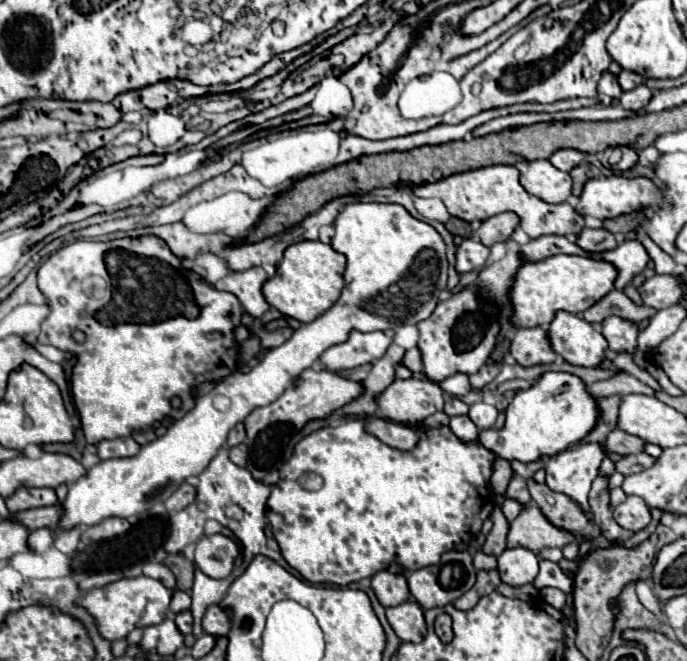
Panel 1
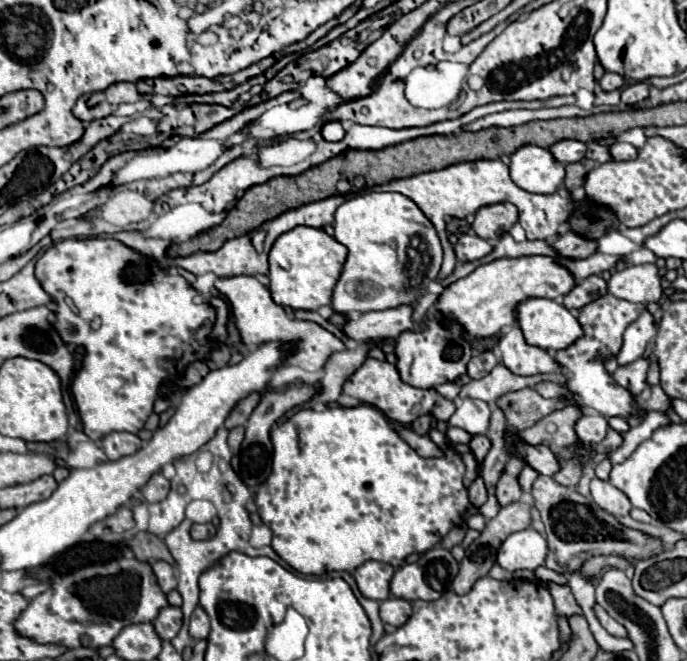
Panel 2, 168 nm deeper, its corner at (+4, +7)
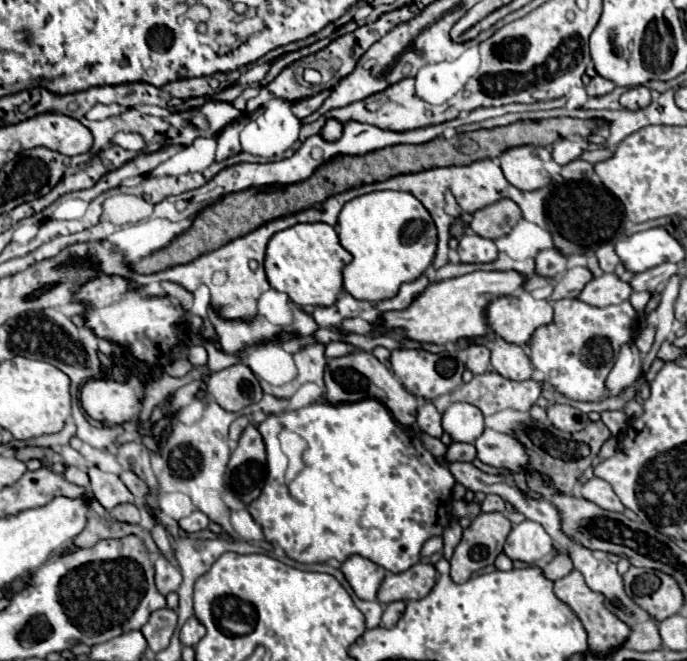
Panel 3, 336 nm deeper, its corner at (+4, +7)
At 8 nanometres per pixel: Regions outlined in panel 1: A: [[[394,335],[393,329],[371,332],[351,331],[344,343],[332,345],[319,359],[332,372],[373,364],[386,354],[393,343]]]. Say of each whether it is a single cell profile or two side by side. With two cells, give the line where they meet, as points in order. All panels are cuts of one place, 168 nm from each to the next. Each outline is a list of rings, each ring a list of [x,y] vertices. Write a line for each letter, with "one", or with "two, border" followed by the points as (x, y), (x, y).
A: one

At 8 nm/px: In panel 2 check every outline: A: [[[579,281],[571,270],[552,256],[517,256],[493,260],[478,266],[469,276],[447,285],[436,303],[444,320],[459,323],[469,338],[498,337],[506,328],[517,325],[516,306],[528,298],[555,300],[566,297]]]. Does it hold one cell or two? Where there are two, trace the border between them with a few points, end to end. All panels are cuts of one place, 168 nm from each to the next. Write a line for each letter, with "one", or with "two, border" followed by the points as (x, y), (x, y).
A: one

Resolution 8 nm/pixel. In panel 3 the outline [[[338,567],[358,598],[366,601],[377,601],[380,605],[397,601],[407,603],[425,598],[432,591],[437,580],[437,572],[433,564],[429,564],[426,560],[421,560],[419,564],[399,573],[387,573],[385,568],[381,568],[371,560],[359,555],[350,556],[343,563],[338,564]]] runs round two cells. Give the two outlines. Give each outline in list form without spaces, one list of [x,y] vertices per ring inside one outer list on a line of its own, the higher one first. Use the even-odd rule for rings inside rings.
[[[359,555],[350,556],[338,567],[358,598],[377,601],[380,583],[387,573],[385,568]]]
[[[426,560],[419,561],[404,572],[386,573],[386,577],[380,583],[377,602],[380,605],[391,602],[420,600],[425,598],[437,580],[437,572],[433,564]]]

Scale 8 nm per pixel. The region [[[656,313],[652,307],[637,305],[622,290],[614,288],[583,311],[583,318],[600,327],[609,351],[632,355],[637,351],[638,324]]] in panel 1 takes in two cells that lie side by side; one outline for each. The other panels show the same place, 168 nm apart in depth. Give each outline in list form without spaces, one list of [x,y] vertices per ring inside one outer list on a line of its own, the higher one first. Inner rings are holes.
[[[614,288],[610,292],[606,292],[602,299],[596,301],[586,311],[583,311],[583,318],[592,326],[599,326],[606,319],[606,316],[611,315],[617,315],[622,319],[640,324],[644,319],[650,320],[656,313],[657,310],[652,309],[652,307],[637,305],[622,290]]]
[[[611,315],[606,316],[599,327],[609,351],[628,355],[637,351],[638,329],[640,329],[638,323]]]

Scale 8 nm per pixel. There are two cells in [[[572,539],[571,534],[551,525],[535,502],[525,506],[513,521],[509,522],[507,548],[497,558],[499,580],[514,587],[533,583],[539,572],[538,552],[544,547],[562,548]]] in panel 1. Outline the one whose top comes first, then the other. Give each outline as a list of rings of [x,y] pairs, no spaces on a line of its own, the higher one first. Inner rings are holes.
[[[535,502],[525,506],[509,522],[506,545],[508,549],[527,547],[538,554],[544,547],[562,548],[572,539],[571,534],[551,525]]]
[[[506,548],[497,558],[499,580],[514,587],[533,583],[539,572],[539,560],[530,548]]]

